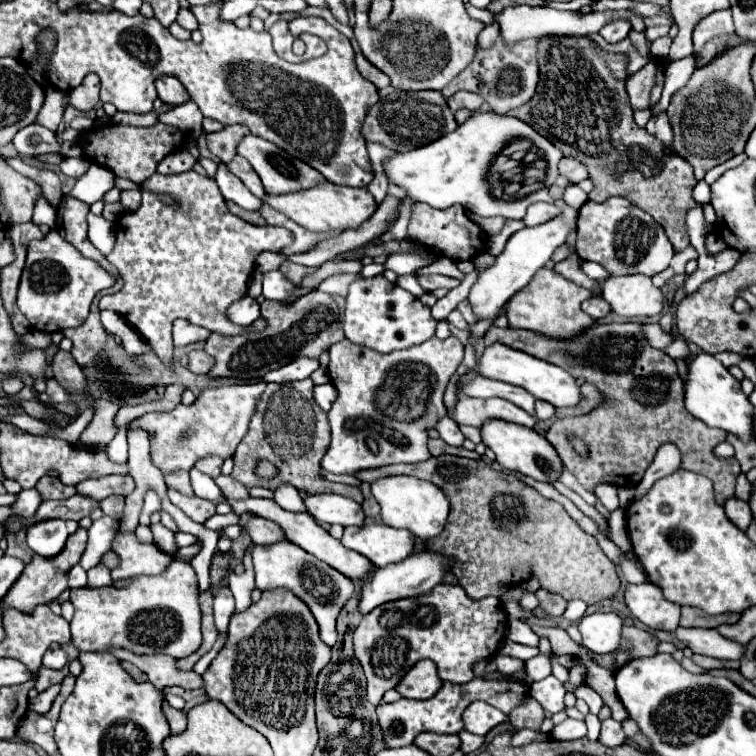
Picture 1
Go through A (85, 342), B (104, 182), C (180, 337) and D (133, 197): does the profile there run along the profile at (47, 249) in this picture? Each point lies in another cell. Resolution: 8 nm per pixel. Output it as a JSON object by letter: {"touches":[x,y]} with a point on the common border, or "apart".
{"A":{"touches":[81,323]},"B":"apart","C":"apart","D":"apart"}

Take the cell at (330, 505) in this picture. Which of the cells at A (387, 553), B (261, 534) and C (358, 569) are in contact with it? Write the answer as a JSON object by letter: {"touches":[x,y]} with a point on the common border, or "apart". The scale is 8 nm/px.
{"A":{"touches":[354,525]},"B":"apart","C":{"touches":[313,517]}}

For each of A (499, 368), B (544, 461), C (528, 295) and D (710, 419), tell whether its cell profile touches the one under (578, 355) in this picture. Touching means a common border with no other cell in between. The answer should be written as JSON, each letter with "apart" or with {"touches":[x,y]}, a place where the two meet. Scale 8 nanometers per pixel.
{"A":{"touches":[533,356]},"B":{"touches":[555,450]},"C":{"touches":[549,337]},"D":{"touches":[695,416]}}

